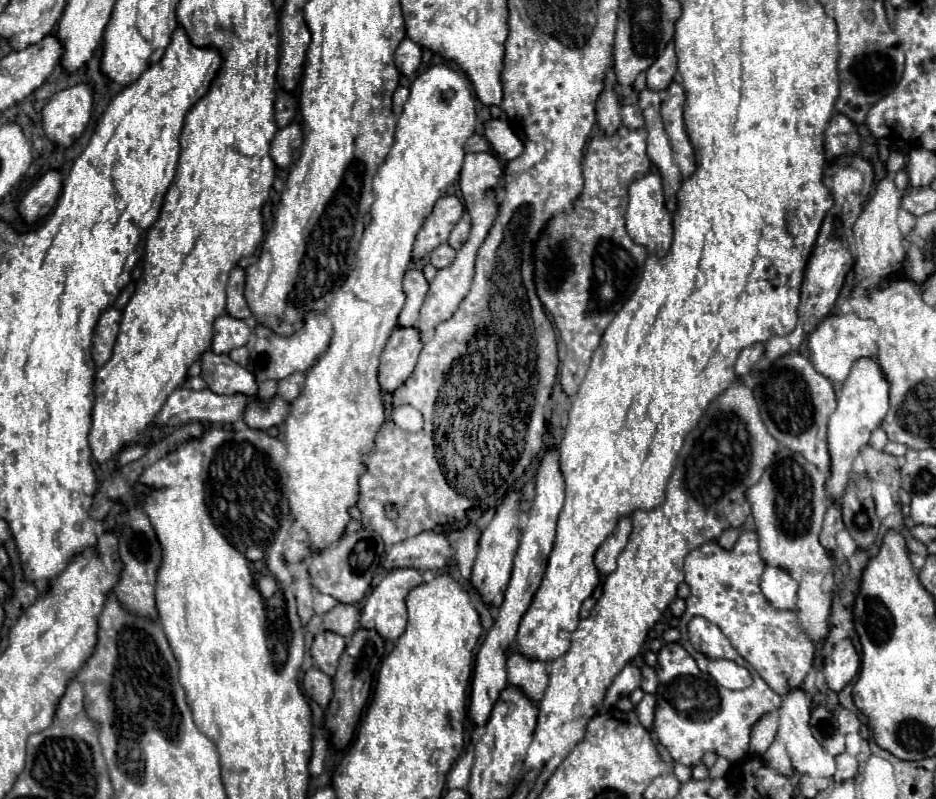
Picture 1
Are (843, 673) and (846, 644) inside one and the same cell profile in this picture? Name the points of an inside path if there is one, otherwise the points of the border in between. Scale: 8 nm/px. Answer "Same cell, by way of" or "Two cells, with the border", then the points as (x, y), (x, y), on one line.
Same cell, by way of (853, 657)

